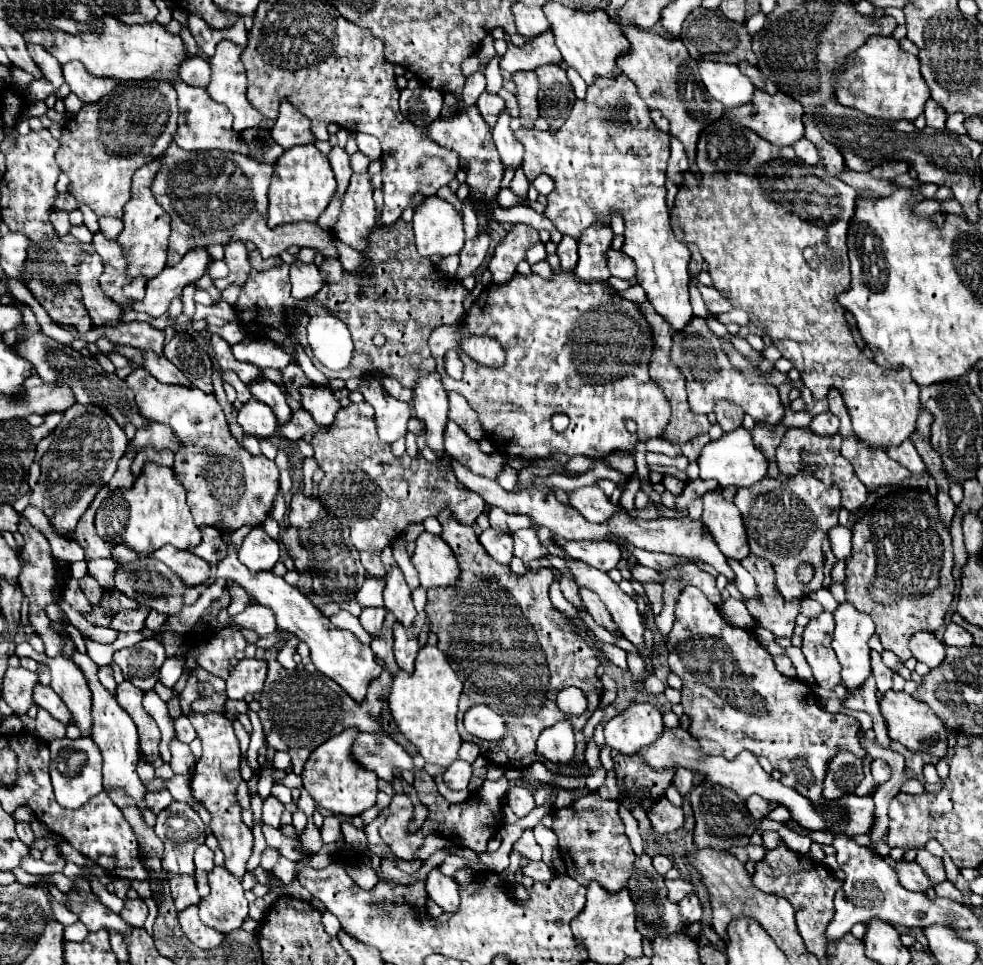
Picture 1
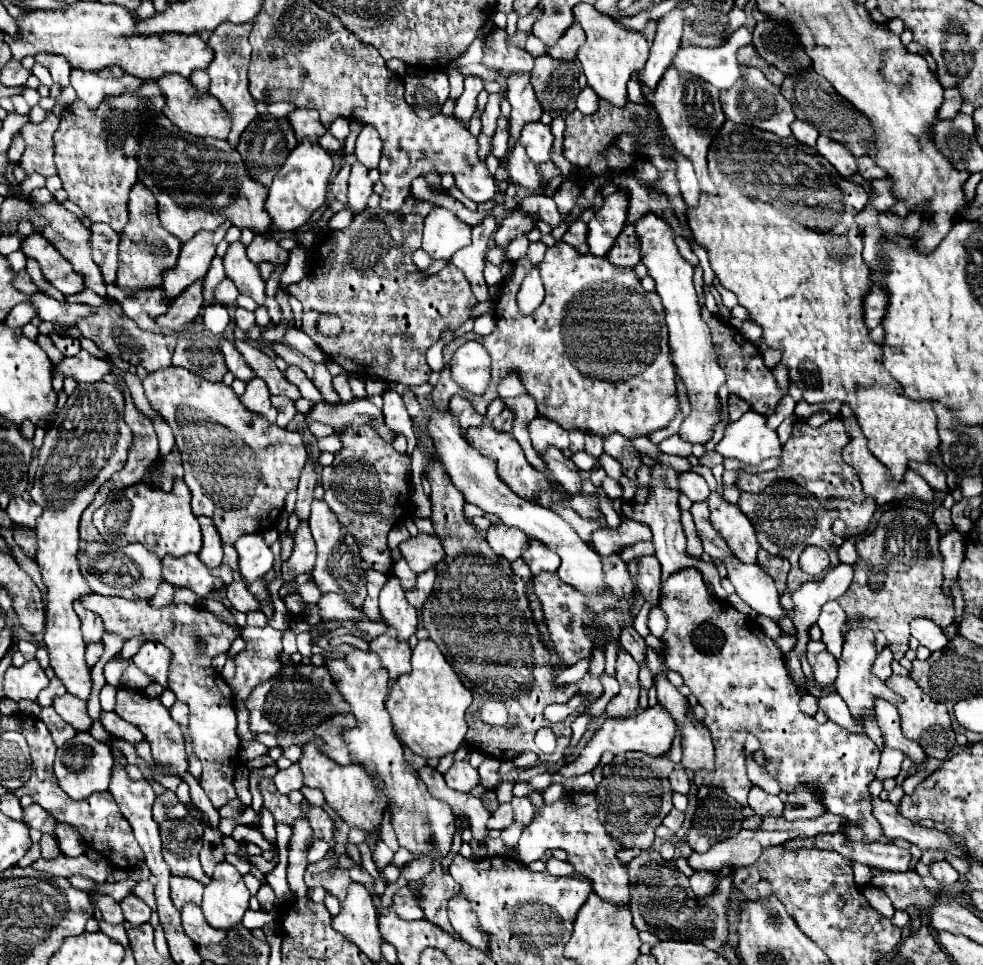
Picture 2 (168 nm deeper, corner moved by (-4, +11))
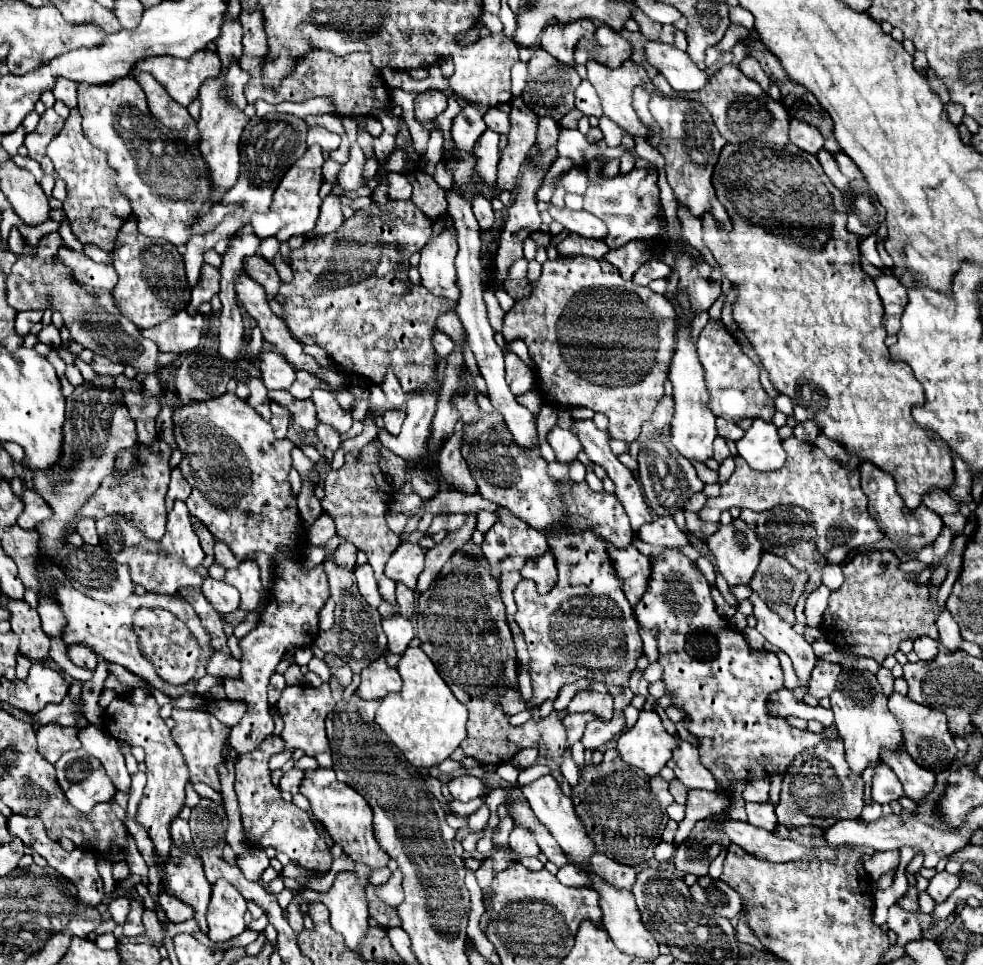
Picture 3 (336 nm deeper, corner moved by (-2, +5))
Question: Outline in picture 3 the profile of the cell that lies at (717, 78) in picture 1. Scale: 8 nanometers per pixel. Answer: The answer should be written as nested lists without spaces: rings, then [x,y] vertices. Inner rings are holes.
[[[647,42],[645,58],[647,64],[661,72],[677,92],[701,90],[709,82],[709,76],[691,62],[689,54],[671,44]]]

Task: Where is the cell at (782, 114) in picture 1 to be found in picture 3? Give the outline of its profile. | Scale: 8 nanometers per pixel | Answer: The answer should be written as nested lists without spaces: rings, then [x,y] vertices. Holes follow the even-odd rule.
[[[727,64],[717,74],[713,74],[711,82],[707,82],[707,86],[703,90],[699,90],[699,94],[675,94],[661,74],[657,74],[653,78],[653,84],[657,86],[659,92],[663,92],[667,96],[691,98],[691,100],[705,104],[711,112],[713,124],[717,126],[717,130],[721,132],[721,136],[729,144],[741,144],[741,142],[749,142],[749,140],[777,142],[777,144],[789,142],[789,136],[787,136],[787,132],[789,132],[789,112],[787,112],[787,108],[781,102],[773,102],[769,98],[763,98],[765,92],[761,90],[761,86],[757,82],[749,80],[733,64]]]

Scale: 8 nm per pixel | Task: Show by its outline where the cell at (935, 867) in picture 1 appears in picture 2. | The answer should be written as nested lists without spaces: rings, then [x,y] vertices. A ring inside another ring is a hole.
[[[937,860],[929,868],[931,868],[931,876],[943,884],[953,884],[959,878],[957,870],[947,860]]]

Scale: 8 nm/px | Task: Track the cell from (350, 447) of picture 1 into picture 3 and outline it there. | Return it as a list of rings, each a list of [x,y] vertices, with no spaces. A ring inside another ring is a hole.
[[[369,442],[359,458],[351,454],[345,456],[345,464],[339,470],[331,470],[325,476],[325,498],[321,502],[323,510],[331,514],[337,524],[337,534],[353,542],[361,552],[367,554],[369,564],[379,582],[379,594],[385,602],[395,602],[395,582],[385,576],[387,558],[401,544],[401,538],[387,528],[385,512],[391,502],[391,486],[379,468],[379,452],[373,442]]]

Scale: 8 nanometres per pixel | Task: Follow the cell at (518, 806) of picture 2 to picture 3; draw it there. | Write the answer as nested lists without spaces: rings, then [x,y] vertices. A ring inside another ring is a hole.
[[[515,826],[511,832],[511,850],[517,852],[519,856],[539,856],[539,846],[535,844],[533,832],[521,826]]]

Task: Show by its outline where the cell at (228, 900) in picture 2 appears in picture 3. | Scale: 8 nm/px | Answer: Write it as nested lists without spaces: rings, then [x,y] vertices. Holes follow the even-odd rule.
[[[217,880],[213,884],[211,902],[205,914],[209,926],[207,936],[213,942],[225,942],[239,936],[247,928],[243,922],[245,910],[247,900],[227,880]]]

